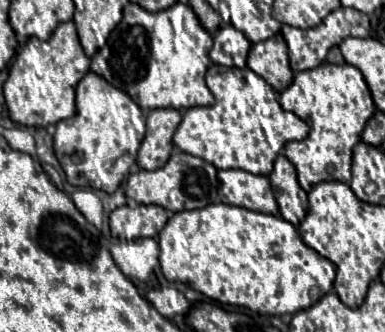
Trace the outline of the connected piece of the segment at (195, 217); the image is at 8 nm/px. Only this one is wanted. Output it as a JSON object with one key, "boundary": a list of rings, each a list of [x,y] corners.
{"boundary":[[[207,205],[195,211],[175,213],[159,233],[159,263],[167,281],[185,283],[191,289],[225,305],[247,307],[261,315],[293,315],[311,307],[333,289],[335,265],[307,247],[297,229],[275,215],[265,215],[233,205]]]}

